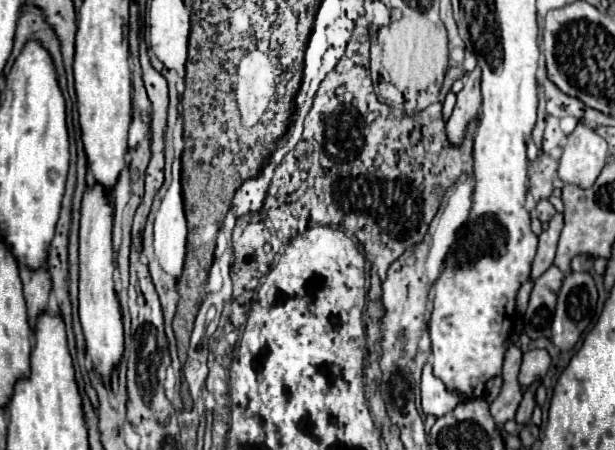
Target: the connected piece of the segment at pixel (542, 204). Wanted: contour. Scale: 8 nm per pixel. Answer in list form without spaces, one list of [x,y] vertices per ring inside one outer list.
[[[540,200],[540,202],[538,202],[538,206],[536,206],[536,212],[538,212],[540,222],[548,222],[548,220],[556,214],[554,206],[552,206],[548,200]]]

